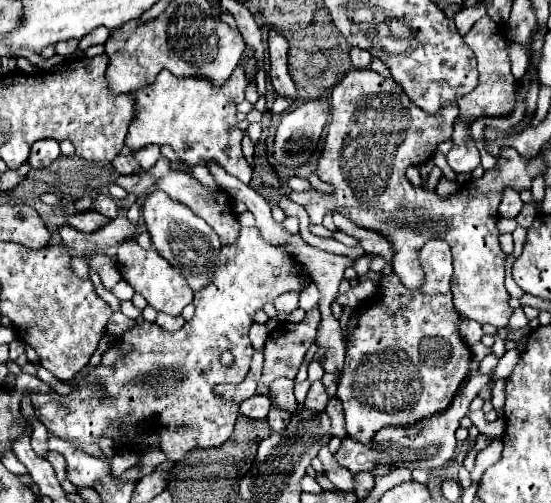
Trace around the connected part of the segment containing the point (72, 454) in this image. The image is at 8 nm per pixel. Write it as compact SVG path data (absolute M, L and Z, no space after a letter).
M50 436L48 448L60 452L66 458L66 478L74 486L92 486L94 480L108 474L108 462L86 454L66 440L56 440L56 436Z

